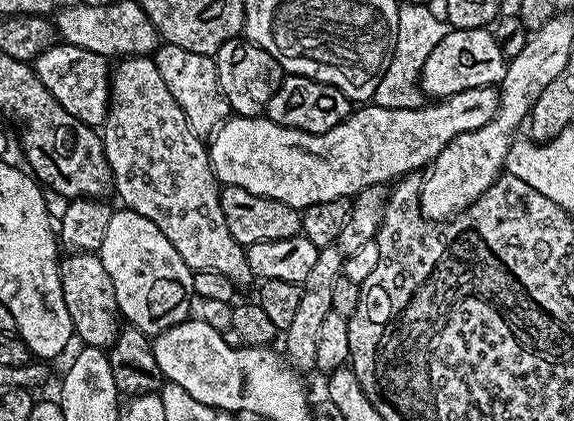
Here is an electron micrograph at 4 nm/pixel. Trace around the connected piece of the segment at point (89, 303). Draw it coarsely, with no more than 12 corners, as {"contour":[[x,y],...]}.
{"contour":[[97,253],[61,263],[79,343],[109,348],[120,329],[116,288]]}

